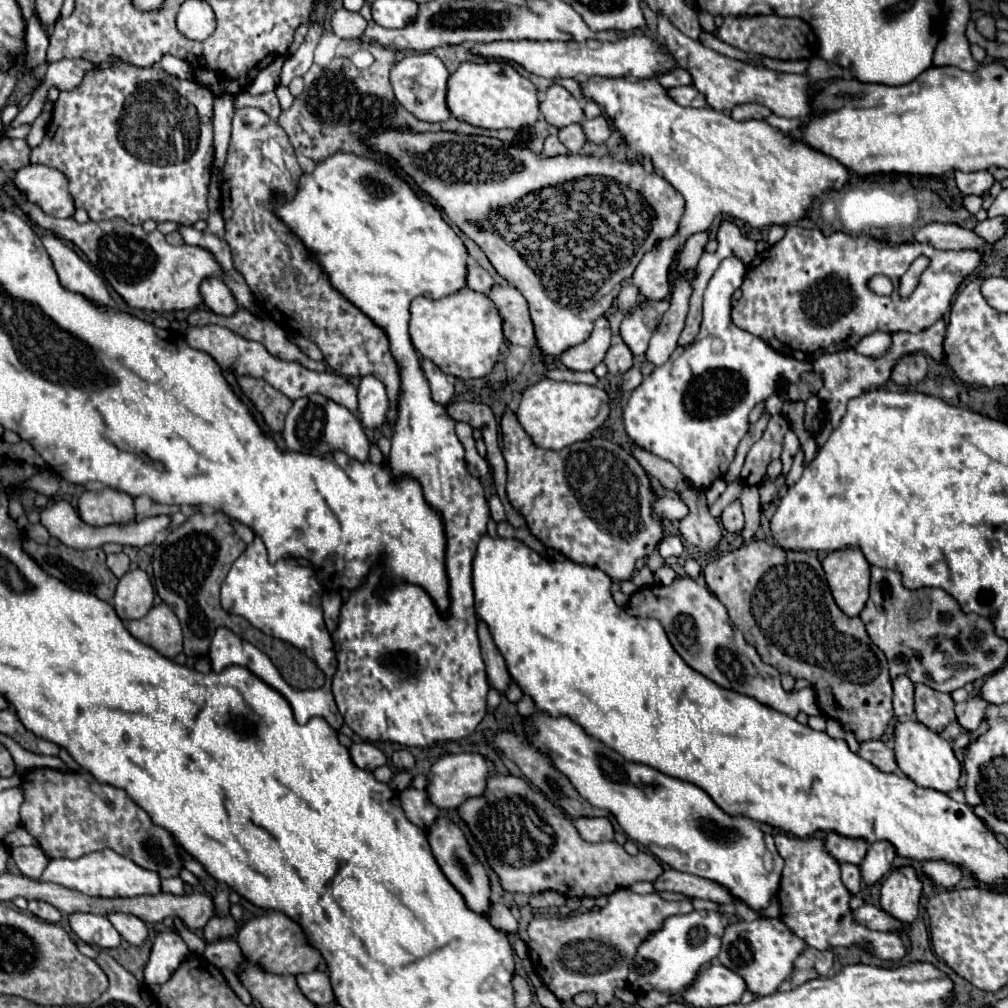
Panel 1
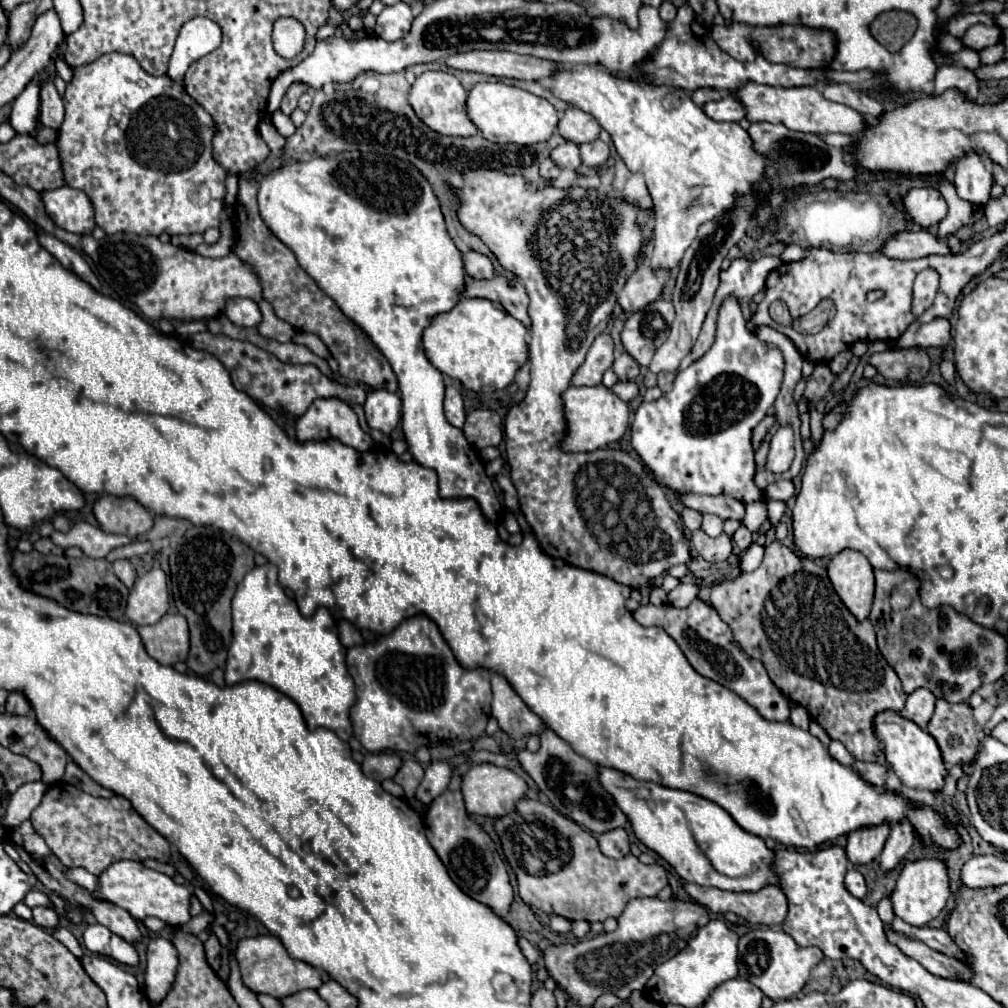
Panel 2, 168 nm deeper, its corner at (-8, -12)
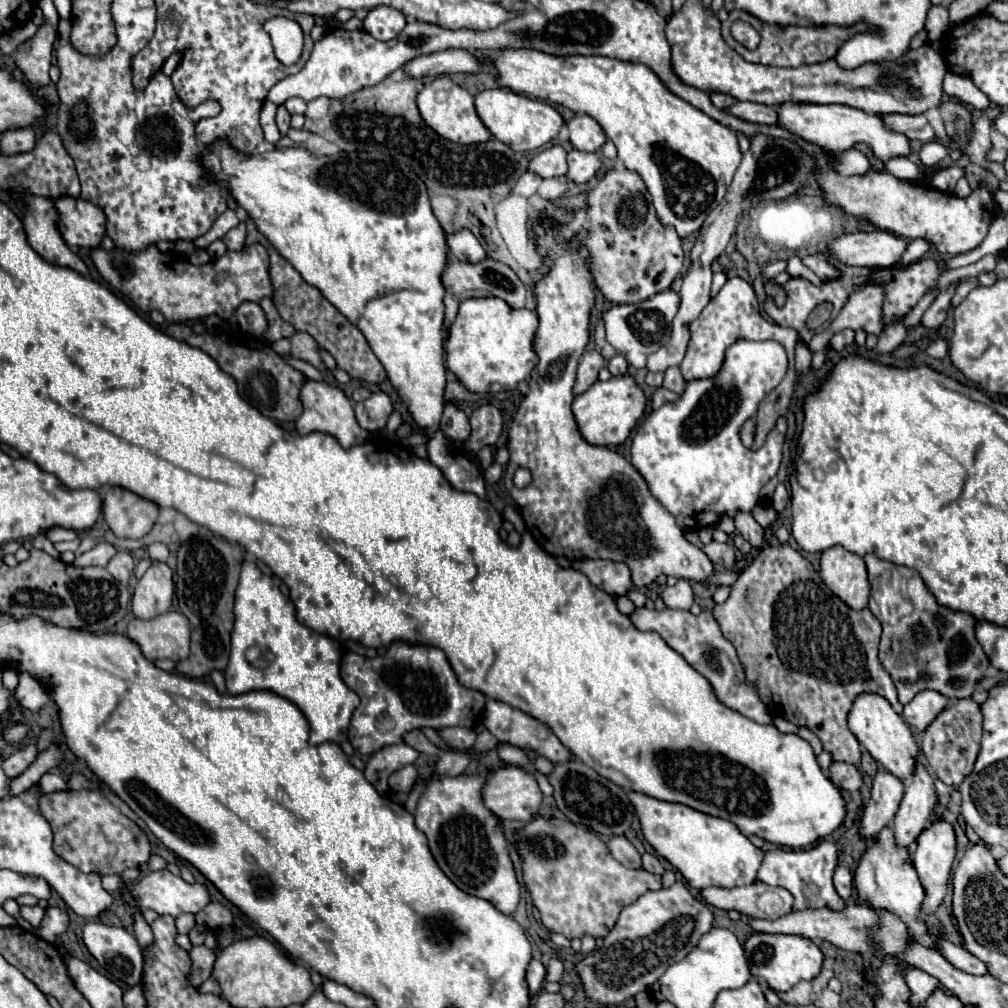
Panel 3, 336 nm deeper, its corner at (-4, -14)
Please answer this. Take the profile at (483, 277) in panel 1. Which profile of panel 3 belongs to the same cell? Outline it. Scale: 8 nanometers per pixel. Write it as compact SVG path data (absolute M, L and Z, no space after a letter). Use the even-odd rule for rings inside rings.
M460 230L452 236L446 236L450 254L454 254L458 260L464 260L468 264L476 264L476 260L484 260L486 252L476 240L476 236L470 230Z

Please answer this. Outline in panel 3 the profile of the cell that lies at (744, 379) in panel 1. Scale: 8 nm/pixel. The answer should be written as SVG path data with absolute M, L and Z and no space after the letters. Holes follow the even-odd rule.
M738 340L728 346L724 354L724 364L716 376L708 380L690 380L684 386L684 392L678 400L666 402L662 408L652 410L644 422L638 426L630 454L634 468L644 476L650 486L650 492L656 500L676 518L676 522L686 530L686 518L692 518L698 528L712 526L722 514L736 514L738 510L750 512L758 502L760 488L770 480L770 476L778 474L782 464L782 448L786 438L786 418L780 416L776 428L770 432L764 448L760 452L752 452L744 448L740 442L740 428L748 418L754 418L762 400L780 384L786 376L788 358L780 344L776 342L748 342Z

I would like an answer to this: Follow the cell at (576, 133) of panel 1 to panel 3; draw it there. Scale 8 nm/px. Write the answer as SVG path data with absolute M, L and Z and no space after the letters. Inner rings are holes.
M554 144L540 152L538 156L532 158L528 170L542 176L542 178L552 178L552 176L564 176L568 172L568 162L566 162L566 150L560 144Z

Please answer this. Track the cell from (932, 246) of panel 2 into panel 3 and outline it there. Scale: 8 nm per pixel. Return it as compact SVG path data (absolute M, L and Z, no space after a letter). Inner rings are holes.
M884 230L844 234L836 238L824 256L836 256L850 266L894 266L906 252L908 242Z

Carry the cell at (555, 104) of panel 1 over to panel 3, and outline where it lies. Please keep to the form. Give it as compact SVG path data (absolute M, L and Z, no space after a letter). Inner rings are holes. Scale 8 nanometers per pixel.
M576 114L572 120L566 122L566 126L570 132L570 142L576 150L594 152L600 150L600 146L606 142L604 130L588 114Z

